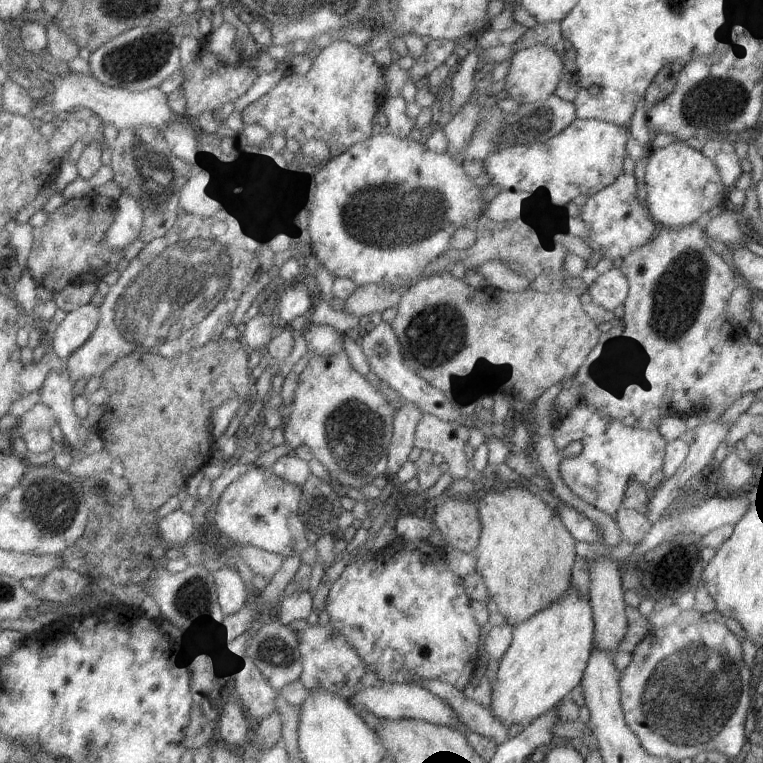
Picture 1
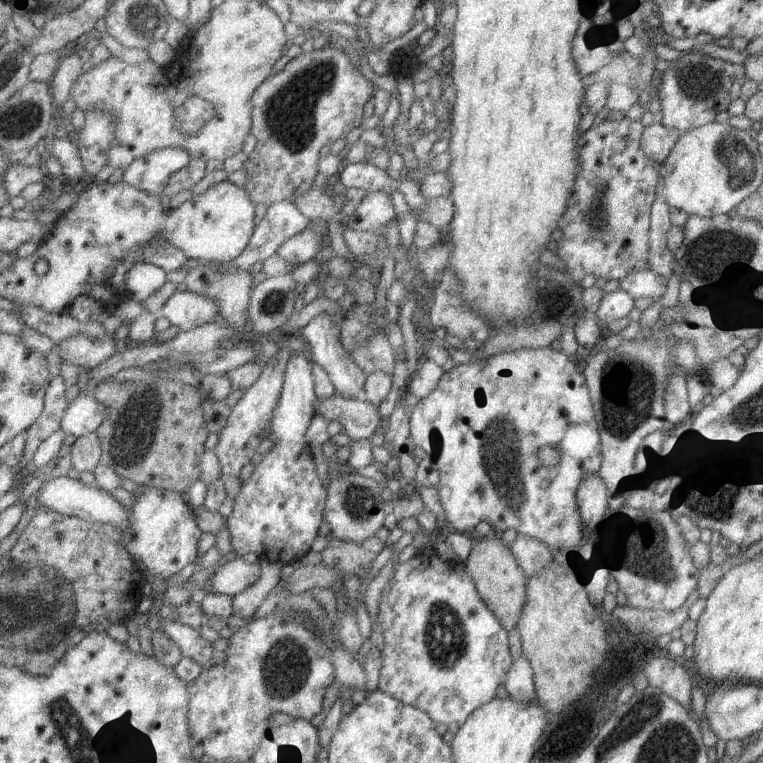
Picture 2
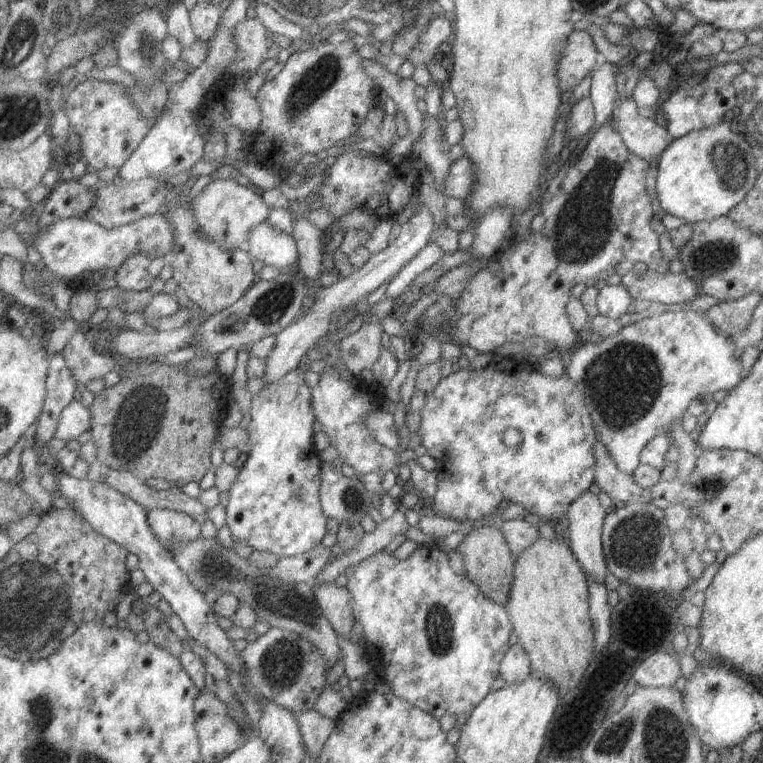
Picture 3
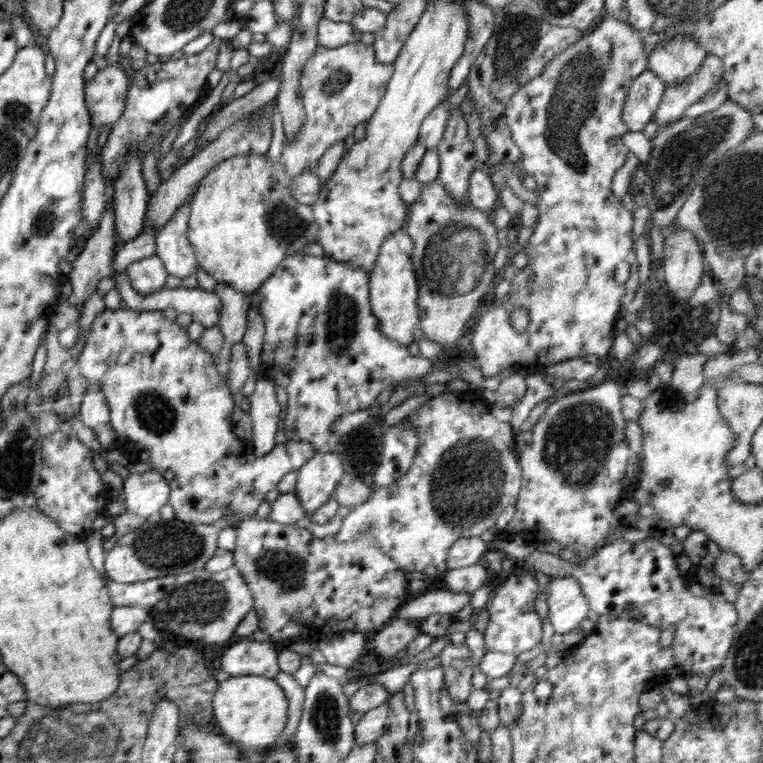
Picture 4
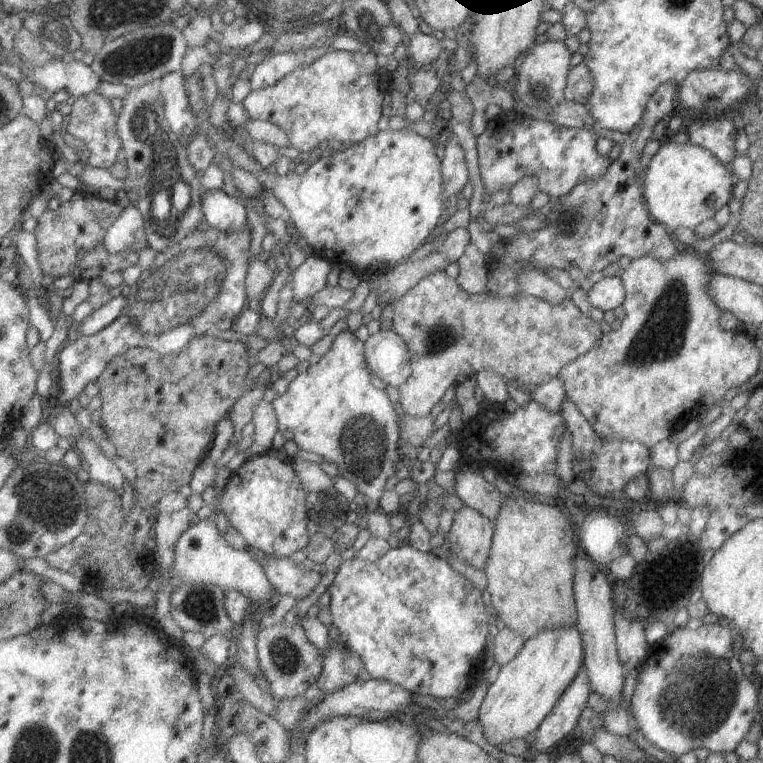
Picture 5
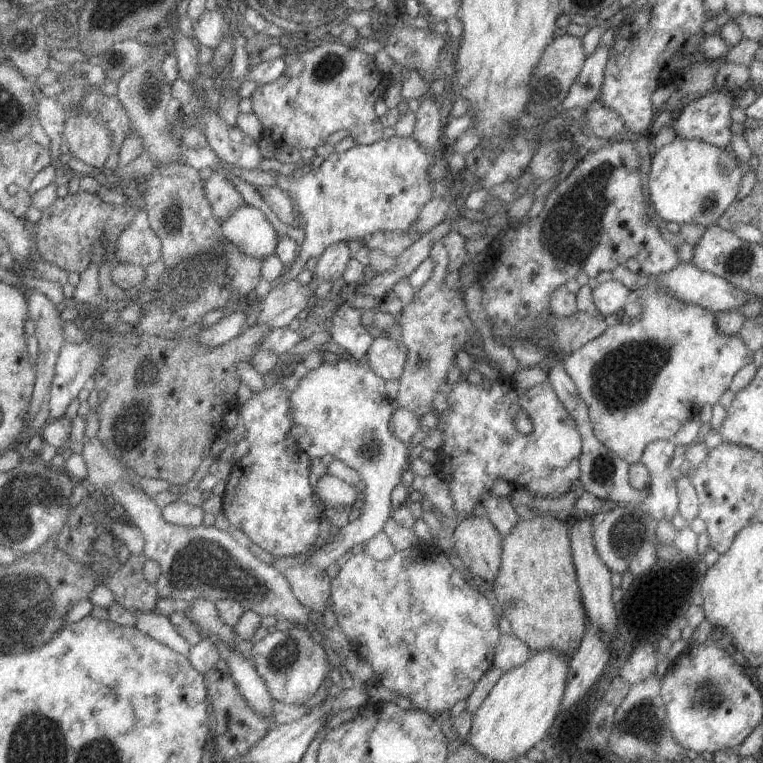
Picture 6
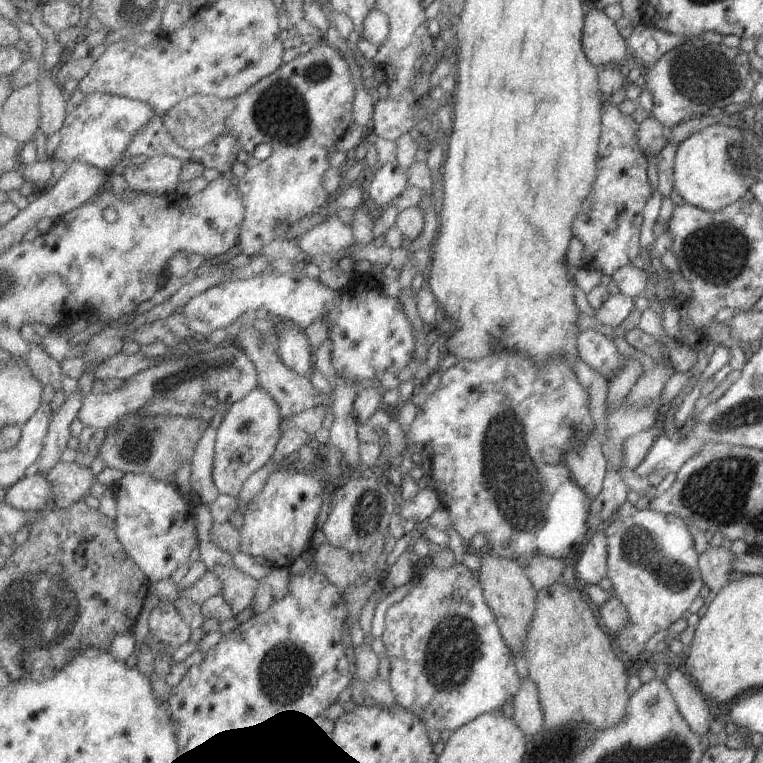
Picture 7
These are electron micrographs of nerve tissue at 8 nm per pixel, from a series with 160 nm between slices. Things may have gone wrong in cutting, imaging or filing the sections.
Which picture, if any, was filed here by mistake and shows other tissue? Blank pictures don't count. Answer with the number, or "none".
4

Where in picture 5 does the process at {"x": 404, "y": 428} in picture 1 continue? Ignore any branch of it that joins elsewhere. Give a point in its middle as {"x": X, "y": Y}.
{"x": 450, "y": 335}

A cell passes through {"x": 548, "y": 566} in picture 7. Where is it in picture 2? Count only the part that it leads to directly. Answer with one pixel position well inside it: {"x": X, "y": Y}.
{"x": 533, "y": 557}

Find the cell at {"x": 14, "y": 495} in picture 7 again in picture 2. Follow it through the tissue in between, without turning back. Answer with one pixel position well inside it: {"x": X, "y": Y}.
{"x": 70, "y": 496}

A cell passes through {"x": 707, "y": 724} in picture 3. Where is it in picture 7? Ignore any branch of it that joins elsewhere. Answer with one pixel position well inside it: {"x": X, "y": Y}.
{"x": 760, "y": 712}

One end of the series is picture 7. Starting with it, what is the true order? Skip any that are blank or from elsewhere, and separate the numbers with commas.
7, 2, 3, 6, 5, 1

